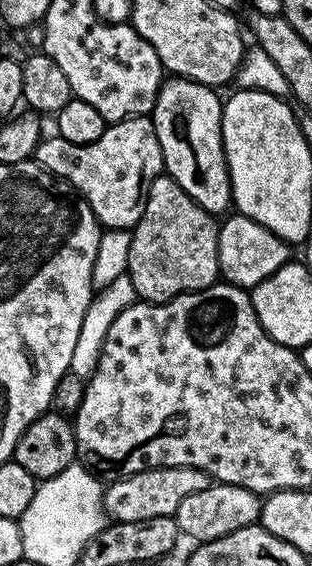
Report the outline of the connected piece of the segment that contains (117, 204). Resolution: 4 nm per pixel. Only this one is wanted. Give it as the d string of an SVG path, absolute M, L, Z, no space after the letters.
M145 115L108 125L101 137L89 145L73 145L52 137L34 148L33 159L50 175L74 187L89 209L93 209L100 224L113 231L126 231L141 221L149 185L164 170L155 122Z

